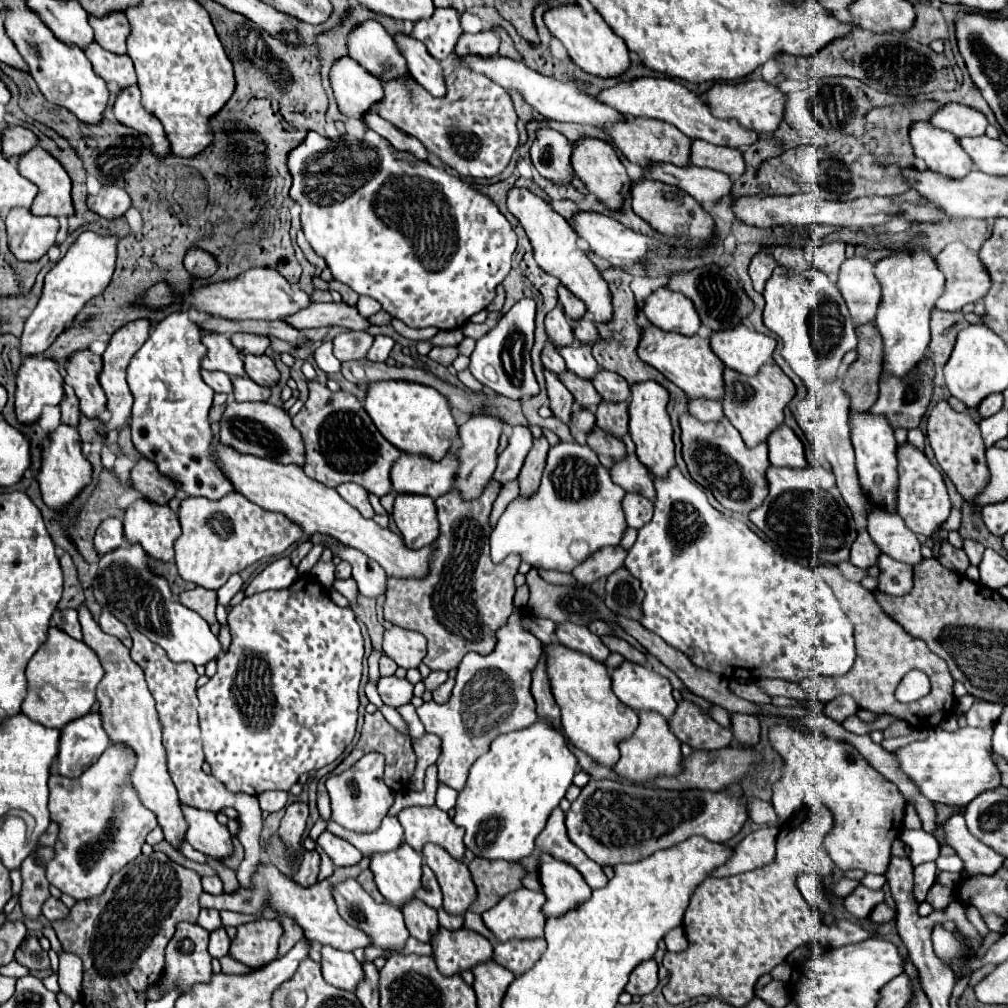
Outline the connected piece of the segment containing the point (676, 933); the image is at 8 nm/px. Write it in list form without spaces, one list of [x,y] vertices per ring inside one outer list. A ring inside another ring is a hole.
[[[675,927],[665,935],[665,945],[667,951],[685,951],[687,947],[687,937],[683,933],[683,927]]]

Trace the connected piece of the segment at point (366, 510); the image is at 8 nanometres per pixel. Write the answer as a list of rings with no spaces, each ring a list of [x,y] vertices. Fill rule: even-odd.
[[[343,483],[337,487],[337,493],[349,503],[353,505],[363,517],[373,517],[375,511],[367,499],[367,491],[361,485],[353,485],[353,483]]]

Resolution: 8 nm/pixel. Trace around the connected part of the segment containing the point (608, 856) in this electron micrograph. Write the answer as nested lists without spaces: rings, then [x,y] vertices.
[[[589,781],[581,795],[571,803],[567,811],[567,831],[569,839],[595,863],[601,867],[617,863],[633,863],[653,855],[655,851],[669,849],[693,835],[701,835],[711,843],[725,843],[733,839],[745,825],[749,813],[743,803],[743,793],[735,795],[729,791],[703,791],[703,789],[685,789],[685,791],[665,791],[651,789],[641,785],[629,785],[619,781]]]

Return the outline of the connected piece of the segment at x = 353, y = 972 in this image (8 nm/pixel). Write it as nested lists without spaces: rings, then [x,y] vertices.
[[[321,947],[321,971],[323,979],[339,989],[355,991],[357,983],[363,979],[361,963],[353,953],[333,951],[333,947]]]

